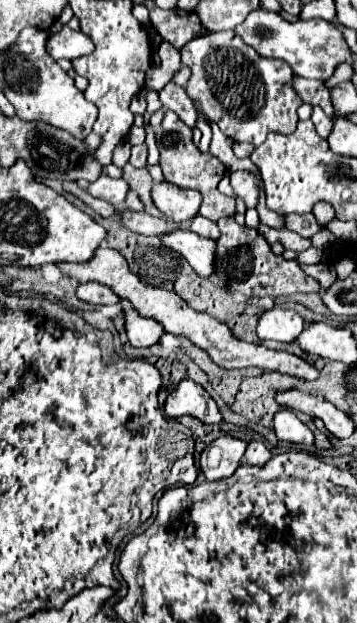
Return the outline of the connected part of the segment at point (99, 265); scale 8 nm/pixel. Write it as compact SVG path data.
M99 246L99 250L95 250L95 258L91 258L91 262L83 262L83 264L65 264L65 262L61 262L57 266L61 268L61 272L65 276L71 276L71 278L75 278L79 282L99 282L99 284L111 288L119 298L129 300L139 314L157 320L167 332L189 338L197 348L205 350L209 354L209 358L221 368L239 370L239 368L257 366L257 368L263 368L263 370L275 370L275 372L281 372L281 374L307 378L307 380L315 380L319 376L319 372L307 360L303 360L303 358L299 358L295 354L289 354L289 352L269 350L269 348L259 346L259 344L249 344L249 342L237 340L223 322L215 320L213 316L209 316L205 312L195 312L175 292L169 292L165 288L153 288L153 286L147 286L147 284L139 282L139 278L129 272L125 258L113 248Z

